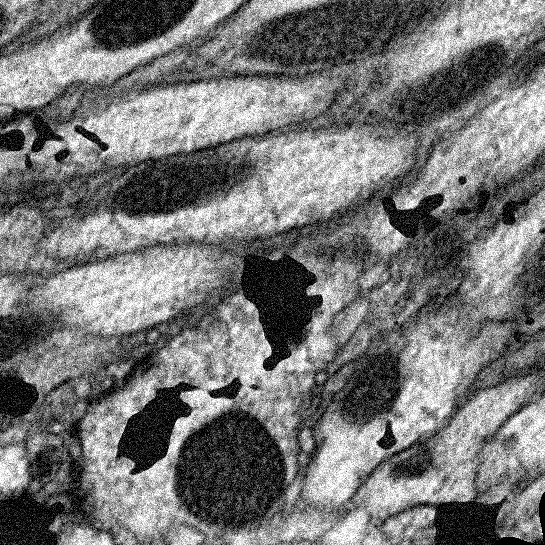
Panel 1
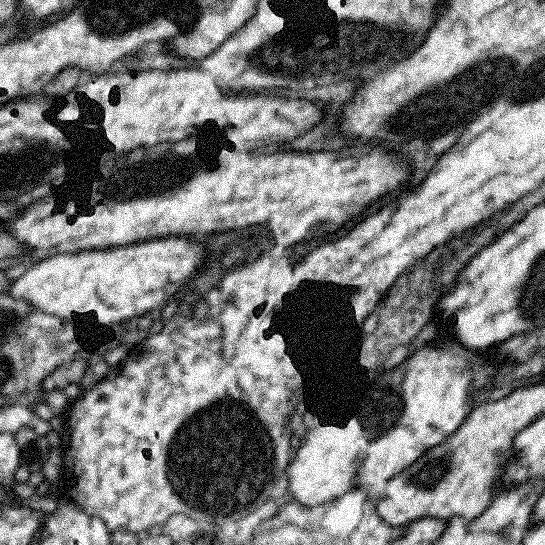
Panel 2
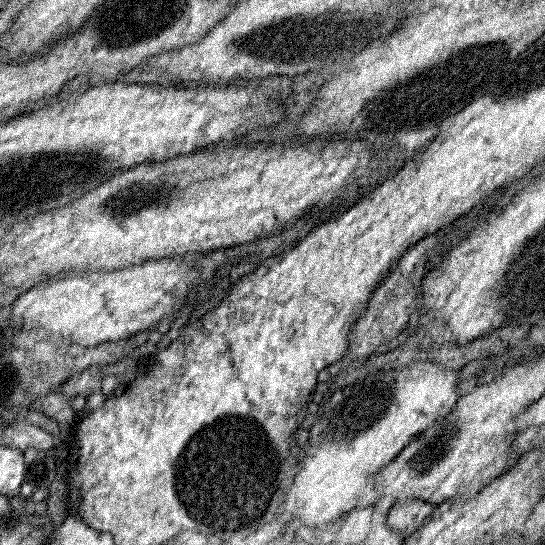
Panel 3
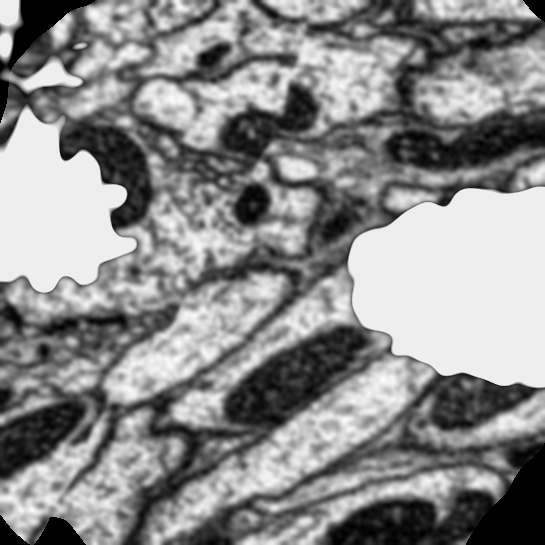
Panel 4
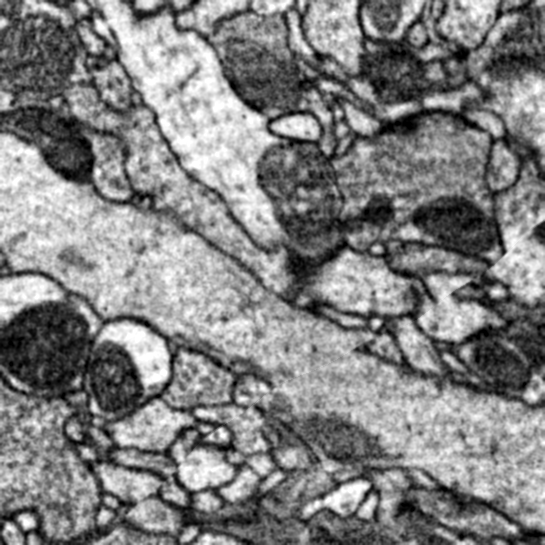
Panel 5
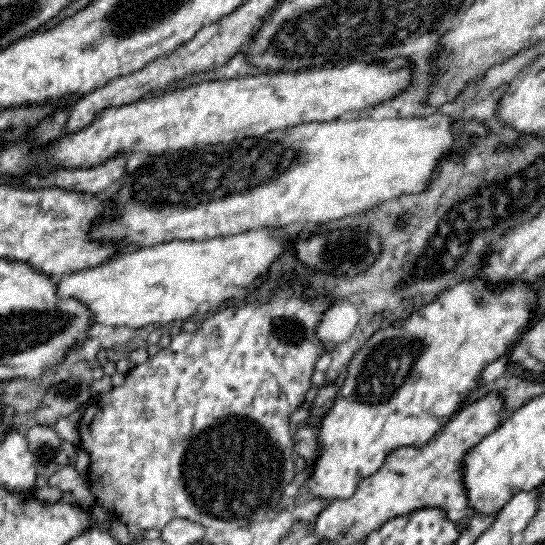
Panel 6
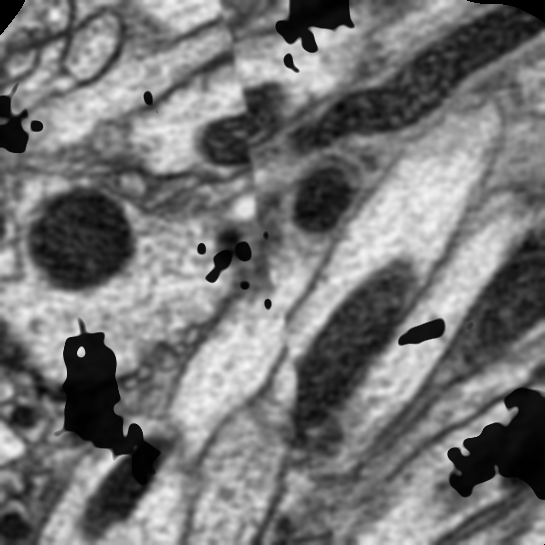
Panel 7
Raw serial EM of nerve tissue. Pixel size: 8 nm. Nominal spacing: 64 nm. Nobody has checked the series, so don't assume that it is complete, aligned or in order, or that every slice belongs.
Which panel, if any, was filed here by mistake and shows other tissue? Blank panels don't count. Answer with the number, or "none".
5

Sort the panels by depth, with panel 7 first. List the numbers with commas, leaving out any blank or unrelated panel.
7, 6, 4, 1, 2, 3

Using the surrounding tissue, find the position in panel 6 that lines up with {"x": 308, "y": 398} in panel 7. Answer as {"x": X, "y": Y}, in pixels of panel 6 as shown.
{"x": 162, "y": 183}

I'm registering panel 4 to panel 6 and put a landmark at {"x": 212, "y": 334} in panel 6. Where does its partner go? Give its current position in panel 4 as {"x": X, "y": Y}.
{"x": 179, "y": 288}

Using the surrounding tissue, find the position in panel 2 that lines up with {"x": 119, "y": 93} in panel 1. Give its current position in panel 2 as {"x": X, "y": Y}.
{"x": 111, "y": 79}

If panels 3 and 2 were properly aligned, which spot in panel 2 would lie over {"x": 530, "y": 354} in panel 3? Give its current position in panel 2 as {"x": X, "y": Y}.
{"x": 538, "y": 368}

